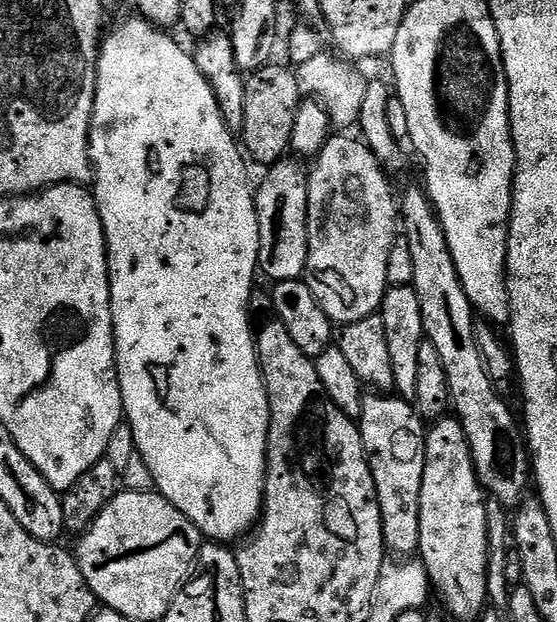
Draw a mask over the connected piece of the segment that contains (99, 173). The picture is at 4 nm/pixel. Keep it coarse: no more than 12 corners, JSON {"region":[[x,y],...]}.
{"region":[[101,39],[125,421],[203,539],[259,525],[247,159],[193,53]]}

